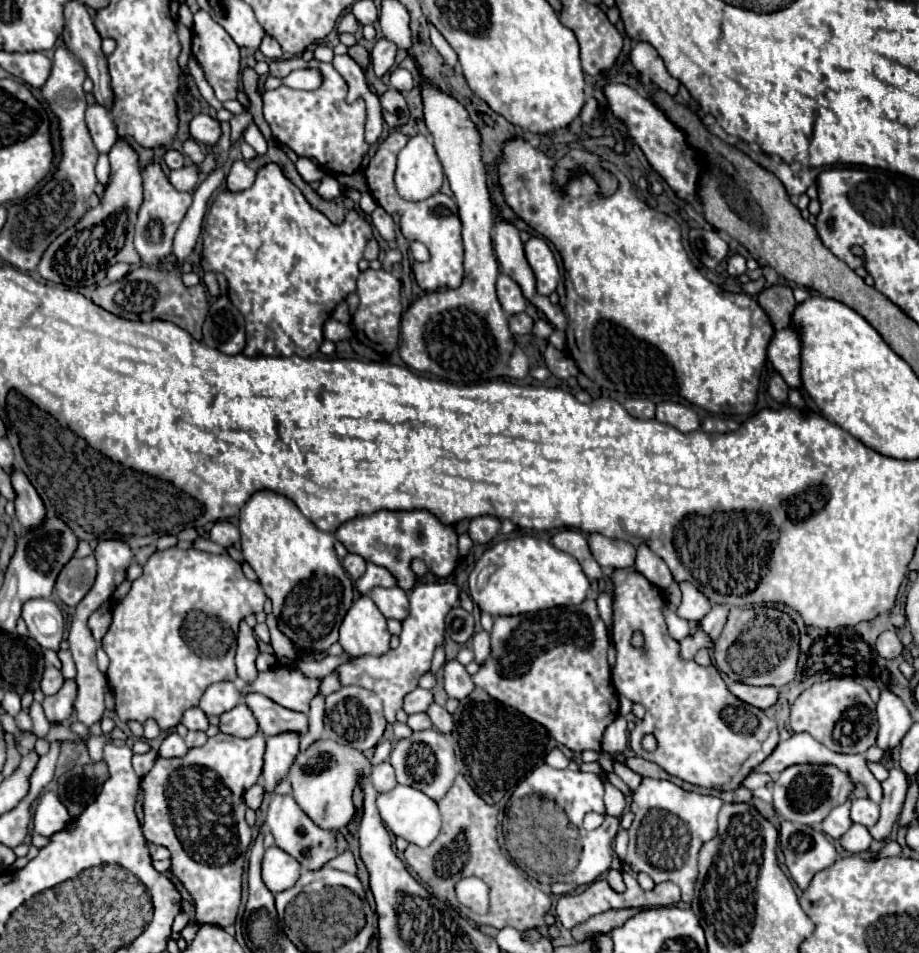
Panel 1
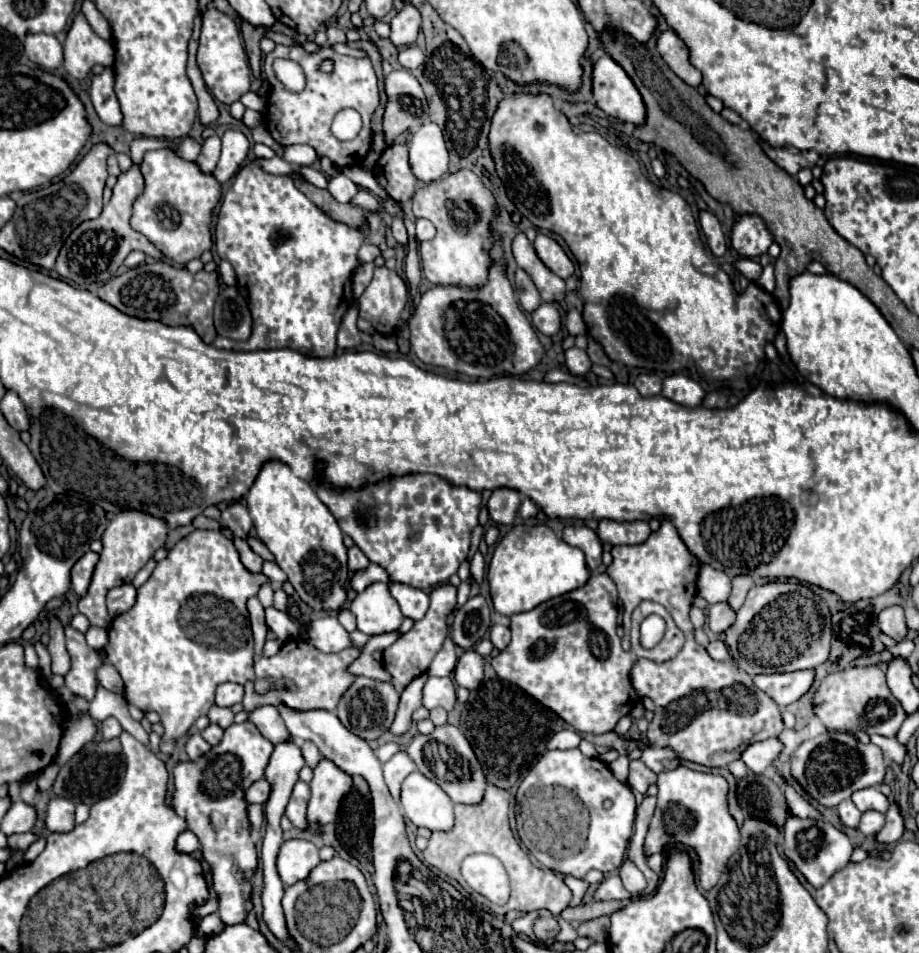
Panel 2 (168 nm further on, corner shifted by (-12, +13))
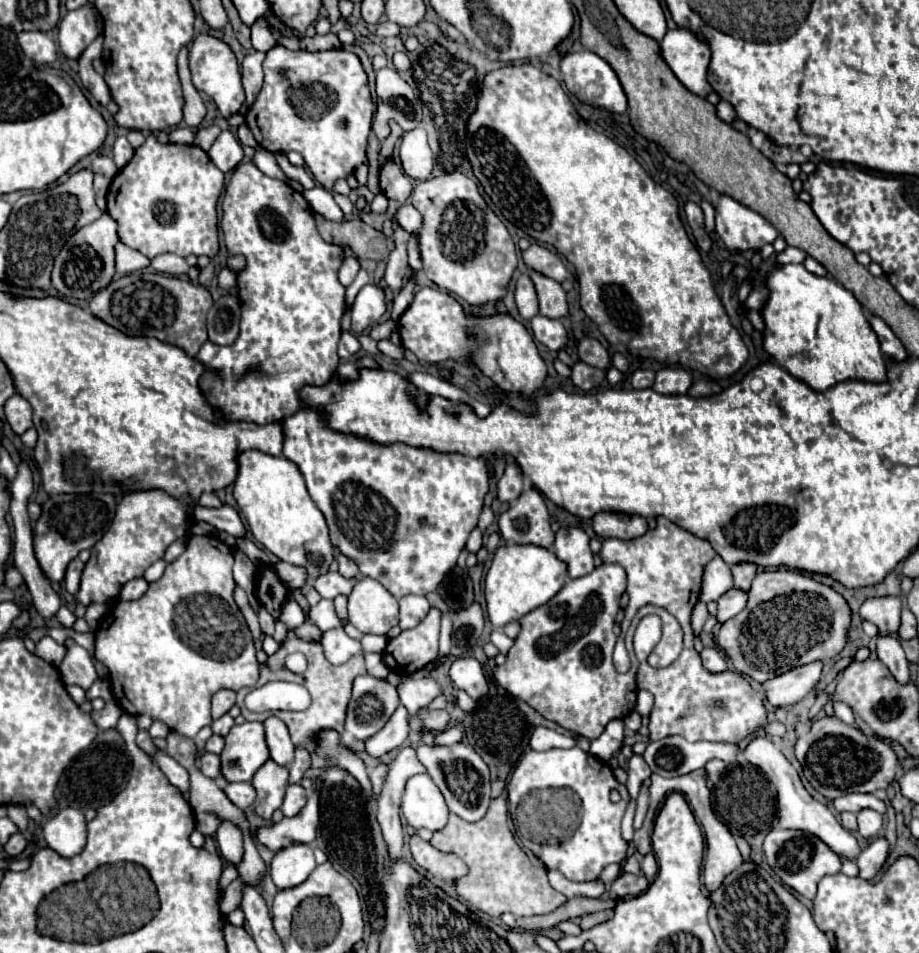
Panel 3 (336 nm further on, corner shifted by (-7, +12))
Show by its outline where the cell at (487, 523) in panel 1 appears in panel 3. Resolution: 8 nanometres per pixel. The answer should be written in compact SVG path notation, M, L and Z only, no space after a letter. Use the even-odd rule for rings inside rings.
M509 462L505 468L505 474L497 482L497 500L499 502L511 502L511 500L519 498L521 488L523 488L521 470L513 462Z

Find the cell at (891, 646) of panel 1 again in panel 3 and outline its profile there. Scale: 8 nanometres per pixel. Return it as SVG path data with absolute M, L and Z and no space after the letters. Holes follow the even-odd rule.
M897 596L869 598L861 606L861 618L873 622L879 628L881 636L895 636L899 630L901 600Z

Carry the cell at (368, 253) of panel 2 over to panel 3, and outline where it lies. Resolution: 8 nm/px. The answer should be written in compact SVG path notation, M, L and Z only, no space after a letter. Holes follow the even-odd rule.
M347 256L345 258L345 262L343 262L343 266L341 266L341 270L339 270L339 282L343 284L343 286L349 286L353 280L355 280L355 276L357 276L357 272L359 272L359 258L357 256Z

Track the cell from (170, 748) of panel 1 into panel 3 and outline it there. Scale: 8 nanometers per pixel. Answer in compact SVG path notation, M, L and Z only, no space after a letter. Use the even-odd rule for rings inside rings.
M203 752L197 758L197 768L201 770L203 776L217 780L219 778L219 756L217 754L211 754L211 752Z

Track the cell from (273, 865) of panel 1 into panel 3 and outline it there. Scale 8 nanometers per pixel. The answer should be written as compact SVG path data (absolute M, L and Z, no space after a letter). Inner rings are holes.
M291 844L279 850L271 862L271 876L277 888L293 888L309 878L315 870L313 850L307 844Z

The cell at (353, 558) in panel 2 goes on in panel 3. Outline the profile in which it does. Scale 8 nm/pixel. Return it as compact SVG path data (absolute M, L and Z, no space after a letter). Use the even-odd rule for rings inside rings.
M339 554L339 574L343 574L345 578L359 578L361 572L359 572L359 566L347 558L345 554Z

